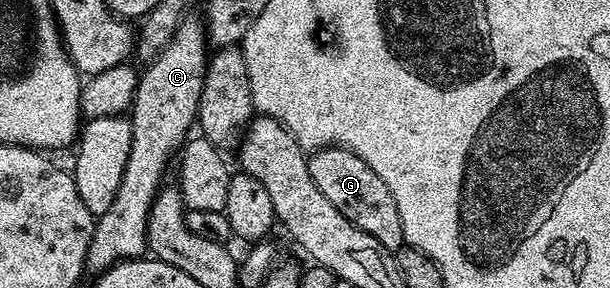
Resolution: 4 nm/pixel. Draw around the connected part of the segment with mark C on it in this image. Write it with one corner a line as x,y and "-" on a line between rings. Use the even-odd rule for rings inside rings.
186,16
175,28
171,40
156,58
148,63
144,71
140,71
137,79
137,92
131,105
131,156
127,156
127,168
123,168
123,180
119,184
119,192
115,194
115,201
107,212
103,212
96,219
91,236
89,251
85,257
86,267
93,272
100,272
114,266
116,262
127,262
142,257
146,253
149,241
147,240
147,224
153,201
157,198
158,190
162,189
166,181
165,169
169,166
169,157
176,155
190,137
191,131
197,122
197,109
203,92
203,80
207,65
207,35
205,23
200,17

